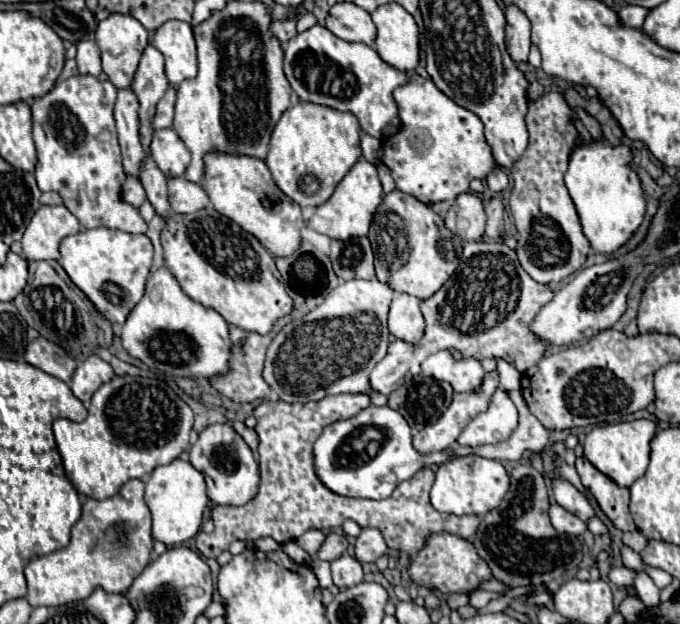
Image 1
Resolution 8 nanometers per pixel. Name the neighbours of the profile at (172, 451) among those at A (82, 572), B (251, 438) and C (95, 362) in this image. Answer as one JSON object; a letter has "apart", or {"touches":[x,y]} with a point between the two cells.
{"A":{"touches":[115,493]},"B":"apart","C":{"touches":[98,388]}}

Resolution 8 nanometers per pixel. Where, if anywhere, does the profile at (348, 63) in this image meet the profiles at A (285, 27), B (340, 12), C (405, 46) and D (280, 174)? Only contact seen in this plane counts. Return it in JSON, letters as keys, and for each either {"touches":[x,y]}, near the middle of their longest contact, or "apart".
{"A":{"touches":[290,38]},"B":{"touches":[345,39]},"C":{"touches":[388,63]},"D":{"touches":[334,109]}}

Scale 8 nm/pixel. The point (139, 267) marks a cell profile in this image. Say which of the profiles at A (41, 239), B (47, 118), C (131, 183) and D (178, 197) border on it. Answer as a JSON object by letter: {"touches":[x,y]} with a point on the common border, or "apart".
{"A":{"touches":[62,240]},"B":{"touches":[115,228]},"C":"apart","D":"apart"}

